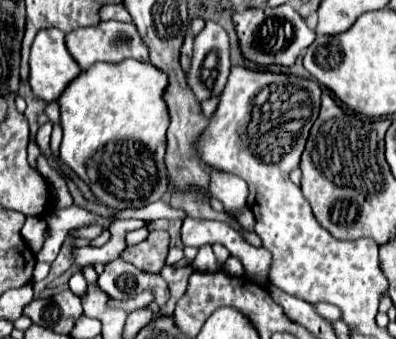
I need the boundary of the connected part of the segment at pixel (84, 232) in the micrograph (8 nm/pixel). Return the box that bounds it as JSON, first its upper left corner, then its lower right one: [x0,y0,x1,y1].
[70,226,103,239]

